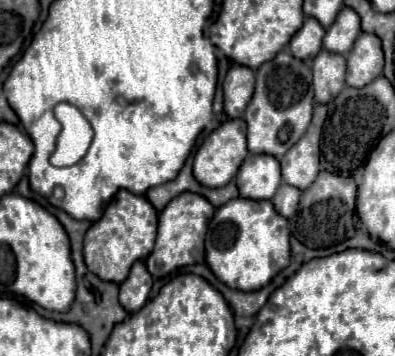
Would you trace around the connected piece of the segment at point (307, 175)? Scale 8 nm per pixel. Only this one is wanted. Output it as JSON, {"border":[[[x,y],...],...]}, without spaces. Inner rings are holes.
{"border":[[[315,104],[313,122],[307,128],[307,134],[281,158],[283,182],[305,190],[319,172],[319,140],[321,128],[327,118],[327,104]]]}

